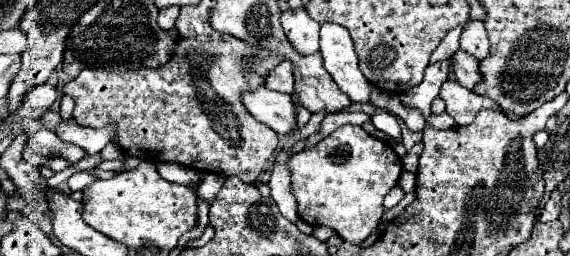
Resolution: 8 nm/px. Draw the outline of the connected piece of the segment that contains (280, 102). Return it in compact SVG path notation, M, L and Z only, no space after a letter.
M264 86L246 90L242 94L246 110L278 134L286 134L294 128L294 104L292 98L282 92L272 92Z

